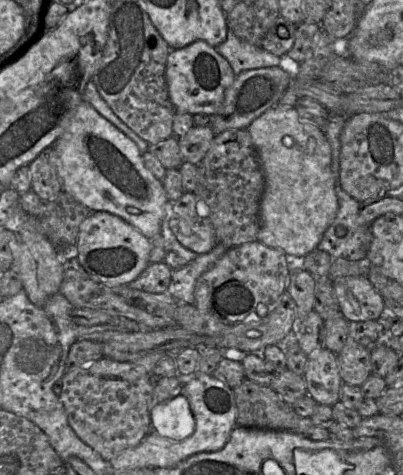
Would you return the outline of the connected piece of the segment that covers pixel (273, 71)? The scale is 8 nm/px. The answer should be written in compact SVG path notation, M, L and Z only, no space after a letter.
M280 66L251 69L236 75L226 90L221 110L211 117L210 126L215 135L230 129L247 128L266 110L276 106L292 80L291 75Z

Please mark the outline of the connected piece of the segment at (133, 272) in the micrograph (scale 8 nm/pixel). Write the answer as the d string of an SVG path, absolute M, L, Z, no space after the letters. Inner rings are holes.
M94 211L80 224L76 243L77 260L93 280L109 287L135 280L148 266L150 250L150 239L109 212Z

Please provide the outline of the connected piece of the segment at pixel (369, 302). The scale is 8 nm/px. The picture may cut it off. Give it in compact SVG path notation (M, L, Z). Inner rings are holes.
M366 276L339 277L332 286L340 312L347 321L376 321L385 314L385 300Z

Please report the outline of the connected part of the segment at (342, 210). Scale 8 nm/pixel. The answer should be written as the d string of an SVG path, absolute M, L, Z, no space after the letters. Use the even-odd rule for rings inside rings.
M338 182L335 193L338 199L337 215L317 249L327 252L332 259L365 259L374 236L370 226L359 215L361 203L349 196Z

